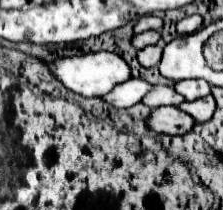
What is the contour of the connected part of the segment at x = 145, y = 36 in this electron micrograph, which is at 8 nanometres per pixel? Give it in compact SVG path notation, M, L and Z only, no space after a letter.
M146 31L146 33L136 35L136 37L132 39L132 45L134 45L136 49L142 49L142 47L148 47L148 45L160 43L160 39L162 39L162 35L160 35L158 31Z

